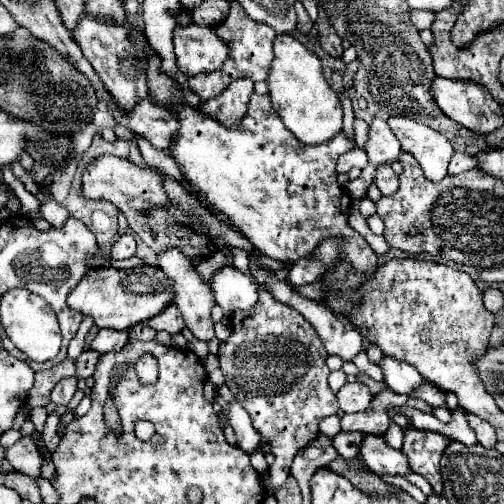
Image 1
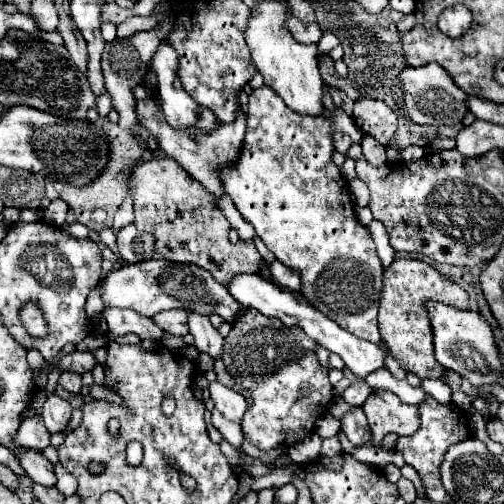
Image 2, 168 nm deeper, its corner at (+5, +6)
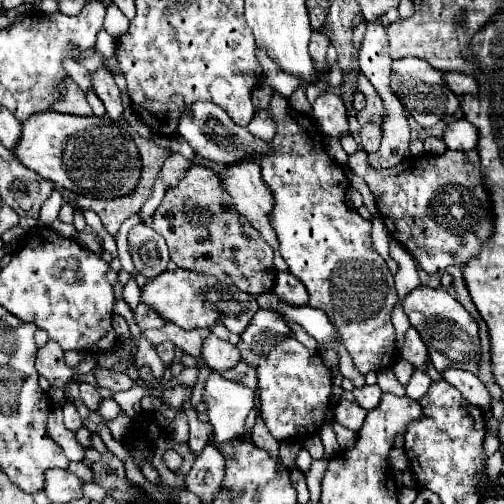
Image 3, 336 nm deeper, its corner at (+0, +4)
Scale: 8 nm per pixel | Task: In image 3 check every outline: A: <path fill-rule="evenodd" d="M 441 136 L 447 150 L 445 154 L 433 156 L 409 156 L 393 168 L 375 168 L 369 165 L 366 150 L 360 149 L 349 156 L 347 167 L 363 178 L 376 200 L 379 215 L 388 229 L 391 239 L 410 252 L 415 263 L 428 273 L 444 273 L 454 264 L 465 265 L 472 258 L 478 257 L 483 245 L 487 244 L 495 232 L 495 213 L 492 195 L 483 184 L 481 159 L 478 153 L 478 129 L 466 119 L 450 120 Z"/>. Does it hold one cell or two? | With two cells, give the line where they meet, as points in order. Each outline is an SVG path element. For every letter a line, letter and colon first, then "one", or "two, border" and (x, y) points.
A: two, border (448, 149), (462, 150), (476, 149)

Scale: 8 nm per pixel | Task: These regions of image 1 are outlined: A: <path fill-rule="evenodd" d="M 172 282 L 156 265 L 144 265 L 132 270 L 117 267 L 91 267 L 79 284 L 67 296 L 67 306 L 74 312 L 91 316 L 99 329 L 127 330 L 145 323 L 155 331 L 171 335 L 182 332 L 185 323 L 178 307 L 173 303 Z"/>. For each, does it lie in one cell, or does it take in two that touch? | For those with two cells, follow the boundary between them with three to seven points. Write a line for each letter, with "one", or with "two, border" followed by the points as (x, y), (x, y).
A: two, border (172, 303), (158, 314), (145, 323)

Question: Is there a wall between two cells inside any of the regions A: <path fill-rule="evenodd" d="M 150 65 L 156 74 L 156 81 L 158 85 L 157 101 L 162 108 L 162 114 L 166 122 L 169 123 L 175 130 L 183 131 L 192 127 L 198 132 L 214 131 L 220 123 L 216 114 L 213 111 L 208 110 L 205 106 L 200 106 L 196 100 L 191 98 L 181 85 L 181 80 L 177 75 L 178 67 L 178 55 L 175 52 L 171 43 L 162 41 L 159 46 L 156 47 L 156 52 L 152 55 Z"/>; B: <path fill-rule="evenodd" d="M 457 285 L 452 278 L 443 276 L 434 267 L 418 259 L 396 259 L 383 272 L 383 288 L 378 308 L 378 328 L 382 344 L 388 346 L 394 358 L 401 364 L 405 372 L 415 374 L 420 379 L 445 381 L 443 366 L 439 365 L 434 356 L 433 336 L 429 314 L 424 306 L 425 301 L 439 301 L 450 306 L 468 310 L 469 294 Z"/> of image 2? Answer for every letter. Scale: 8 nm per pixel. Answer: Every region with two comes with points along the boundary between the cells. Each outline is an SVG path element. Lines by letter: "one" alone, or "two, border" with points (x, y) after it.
A: one
B: one

